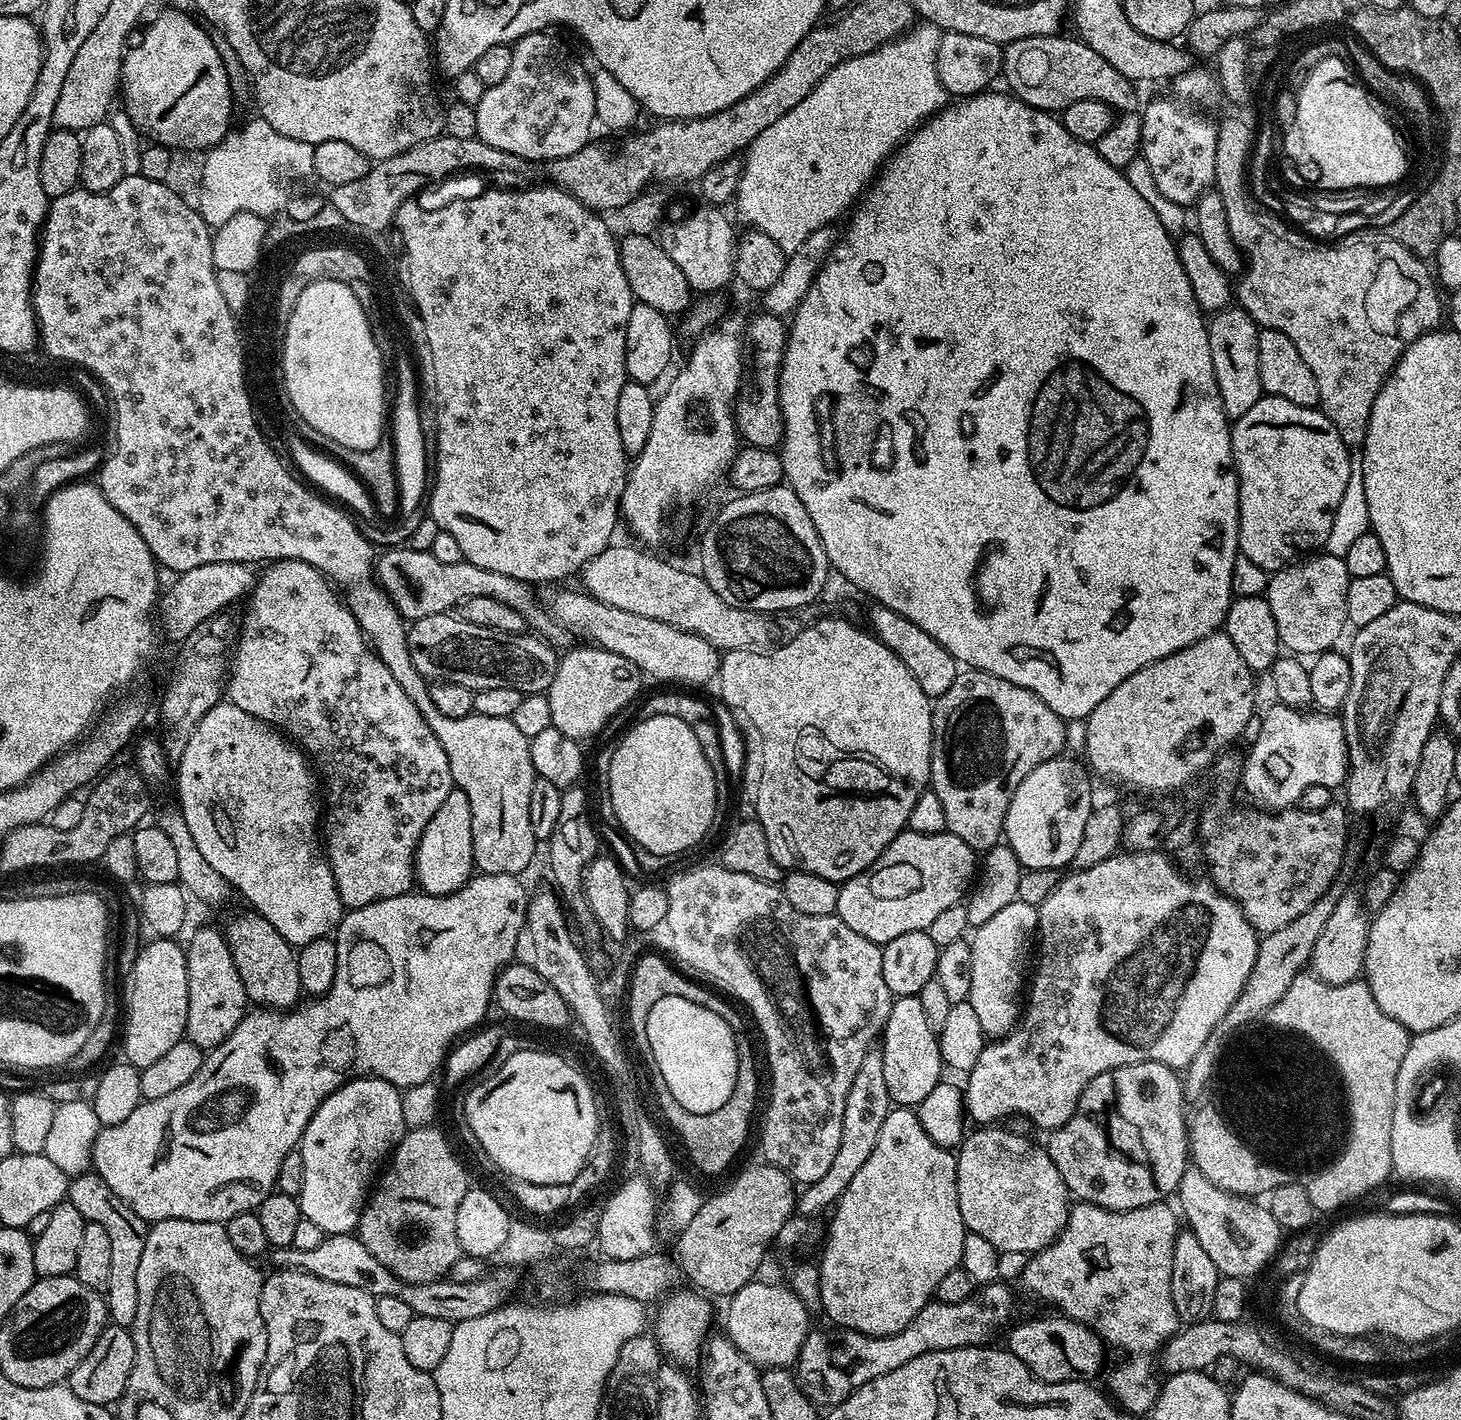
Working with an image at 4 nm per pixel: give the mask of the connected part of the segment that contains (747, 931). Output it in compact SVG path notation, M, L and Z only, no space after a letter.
M719 862L704 864L701 868L688 868L685 872L678 873L666 884L666 891L668 905L664 924L666 929L668 928L669 938L672 939L673 954L689 968L684 967L689 973L695 974L701 981L709 985L720 984L722 991L737 996L748 1007L749 1014L756 1019L756 1024L764 1035L768 1068L772 1071L772 1097L768 1100L764 1125L760 1128L763 1159L776 1168L781 1168L797 1185L807 1186L818 1182L818 1178L823 1178L826 1170L830 1170L830 1165L834 1163L834 1154L838 1154L838 1146L842 1142L842 1114L846 1110L846 1094L850 1090L850 1082L854 1082L854 1074L858 1074L862 1058L866 1058L868 1049L877 1043L886 1026L886 1018L890 1018L894 997L886 986L886 978L882 978L881 945L870 942L870 938L862 938L862 934L857 934L855 930L850 930L850 926L846 926L846 922L842 922L842 918L835 914L801 914L794 910L794 906L790 906L790 902L786 902L786 894L780 884L762 882L758 878L750 878L750 874L738 874Z

